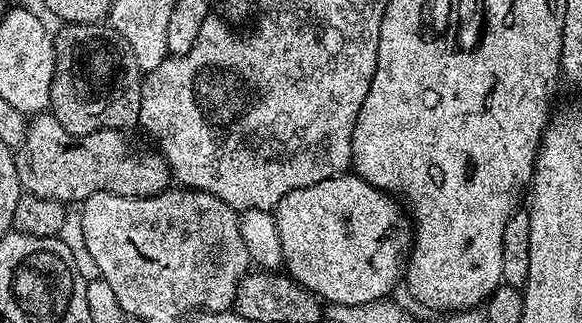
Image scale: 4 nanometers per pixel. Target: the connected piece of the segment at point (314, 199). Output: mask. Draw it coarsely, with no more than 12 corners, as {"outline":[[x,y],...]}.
{"outline":[[354,172],[274,208],[286,273],[382,302],[413,223]]}

